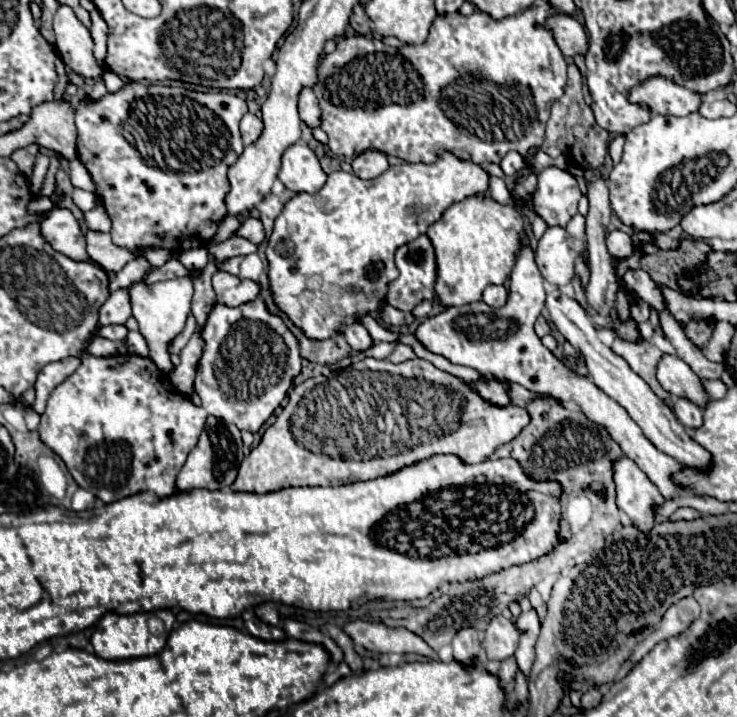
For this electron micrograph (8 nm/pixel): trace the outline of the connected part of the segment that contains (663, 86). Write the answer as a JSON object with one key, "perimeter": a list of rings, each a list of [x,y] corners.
{"perimeter":[[[662,74],[642,80],[628,92],[628,100],[632,104],[644,106],[662,116],[686,116],[696,112],[702,104],[702,98],[704,94],[698,94],[686,86],[678,86],[674,80]]]}

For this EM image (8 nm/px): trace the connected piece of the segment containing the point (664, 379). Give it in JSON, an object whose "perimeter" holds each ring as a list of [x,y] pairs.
{"perimeter":[[[668,354],[662,356],[656,366],[656,378],[660,386],[672,396],[688,398],[702,408],[708,402],[706,392],[700,386],[700,378],[678,356],[668,356]]]}

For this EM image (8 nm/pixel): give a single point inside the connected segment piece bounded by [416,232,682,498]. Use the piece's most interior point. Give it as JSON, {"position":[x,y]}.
{"position":[503,343]}

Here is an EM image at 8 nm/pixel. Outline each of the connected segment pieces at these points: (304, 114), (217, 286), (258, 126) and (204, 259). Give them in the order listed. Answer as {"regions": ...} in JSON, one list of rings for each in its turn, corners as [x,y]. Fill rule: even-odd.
{"regions":[[[[302,88],[300,98],[298,98],[298,110],[300,110],[300,118],[310,128],[320,124],[320,106],[318,106],[318,100],[316,100],[312,88]]],[[[218,270],[212,276],[212,286],[216,290],[216,302],[226,306],[240,306],[246,304],[260,294],[260,286],[252,280],[242,280],[234,274]]],[[[246,114],[240,122],[240,132],[242,132],[242,140],[244,144],[252,144],[260,138],[262,134],[262,120],[256,118],[254,114]]],[[[204,246],[182,252],[182,264],[188,268],[204,268],[208,264],[208,252]],[[192,262],[192,264],[190,264]]]]}

